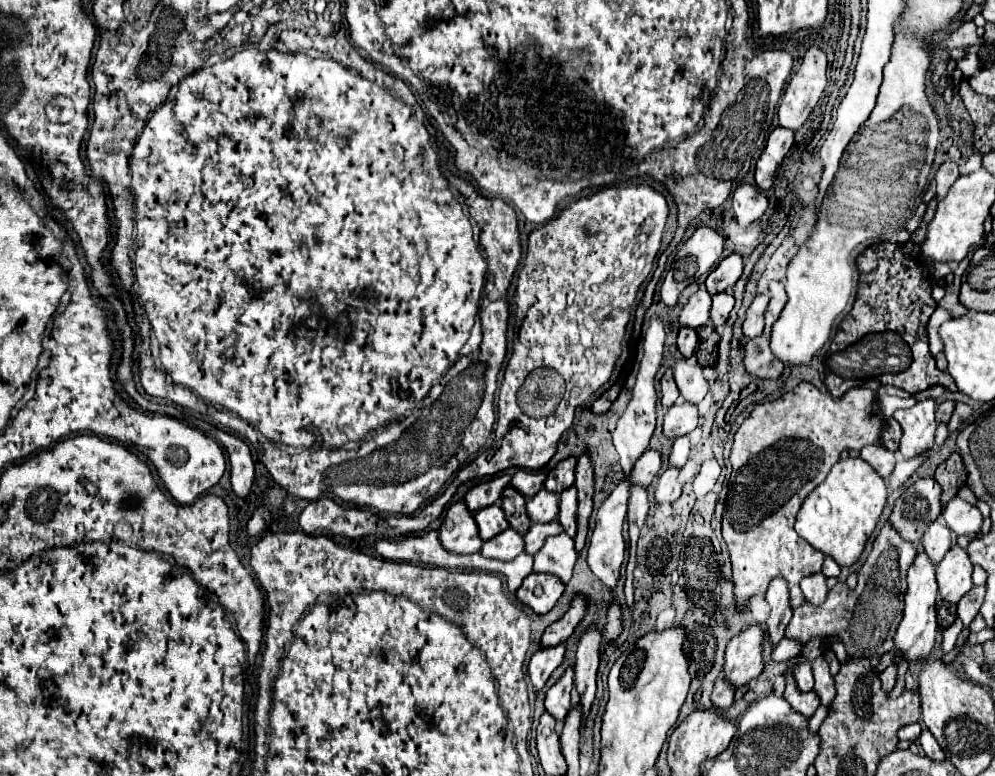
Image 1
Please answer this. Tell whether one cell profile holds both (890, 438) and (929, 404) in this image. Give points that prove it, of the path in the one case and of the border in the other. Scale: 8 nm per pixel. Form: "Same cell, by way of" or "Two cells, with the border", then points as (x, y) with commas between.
Two cells, with the border (893, 417), (895, 418), (895, 420), (897, 420), (897, 422), (899, 422), (902, 428), (902, 436), (897, 453)

